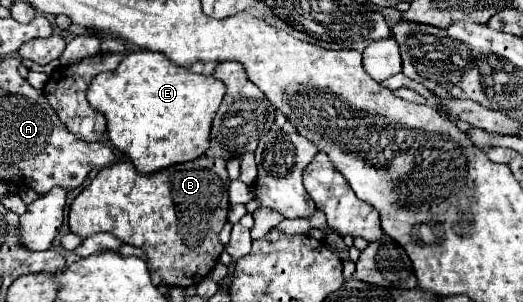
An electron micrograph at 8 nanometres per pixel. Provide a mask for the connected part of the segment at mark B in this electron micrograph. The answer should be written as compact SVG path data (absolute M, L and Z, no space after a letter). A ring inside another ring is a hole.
M201 156L149 176L139 174L131 162L115 162L103 168L73 200L69 228L81 238L109 232L125 244L139 246L149 258L155 286L197 286L215 268L223 250L217 236L227 222L227 188L229 178L223 160Z

